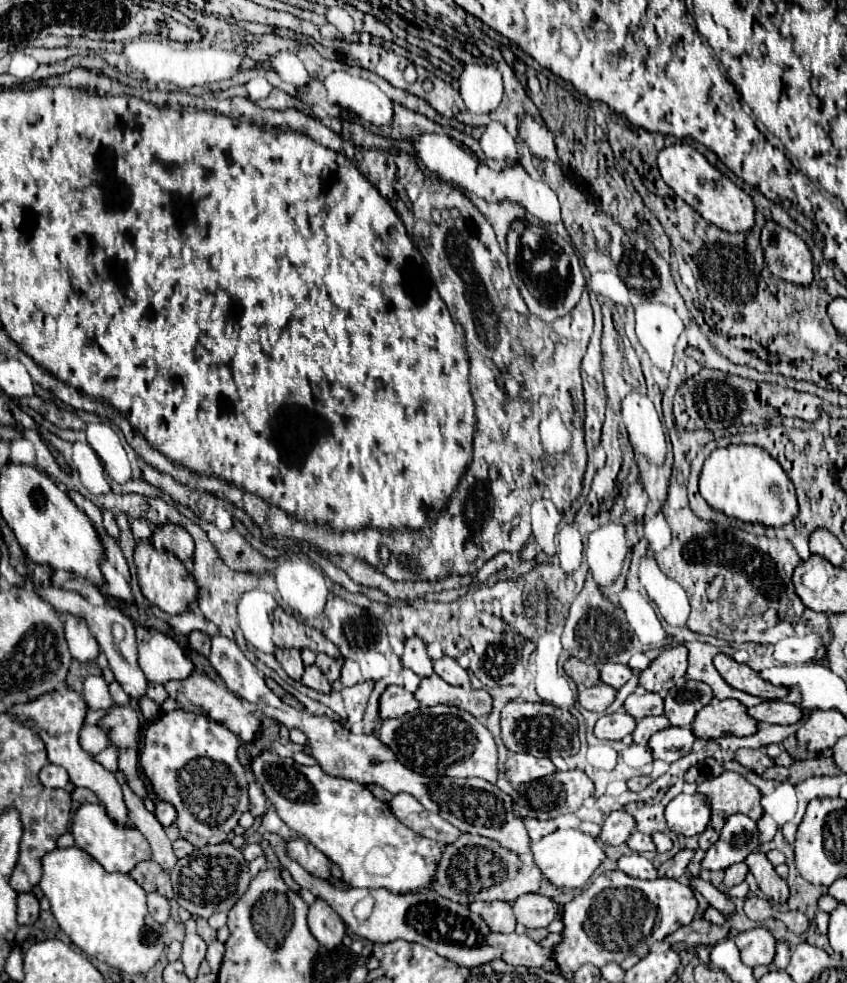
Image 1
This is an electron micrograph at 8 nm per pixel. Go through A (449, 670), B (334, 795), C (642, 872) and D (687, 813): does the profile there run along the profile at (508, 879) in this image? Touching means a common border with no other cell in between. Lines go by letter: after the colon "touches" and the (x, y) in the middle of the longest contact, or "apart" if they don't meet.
A: apart
B: touches (436, 867)
C: apart
D: apart

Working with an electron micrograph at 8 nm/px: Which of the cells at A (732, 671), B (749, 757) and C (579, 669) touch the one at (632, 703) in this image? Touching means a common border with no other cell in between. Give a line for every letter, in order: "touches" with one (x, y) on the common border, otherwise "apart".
A: apart
B: apart
C: apart

